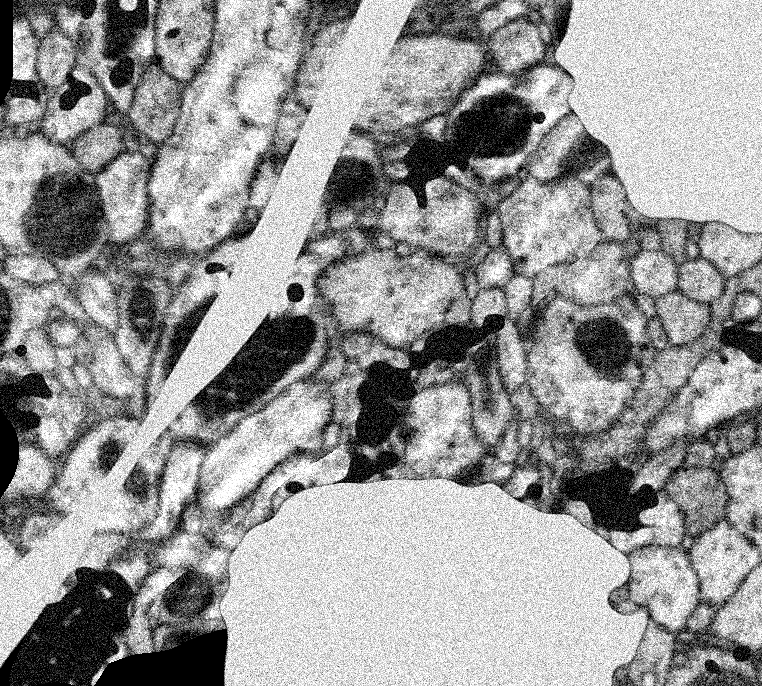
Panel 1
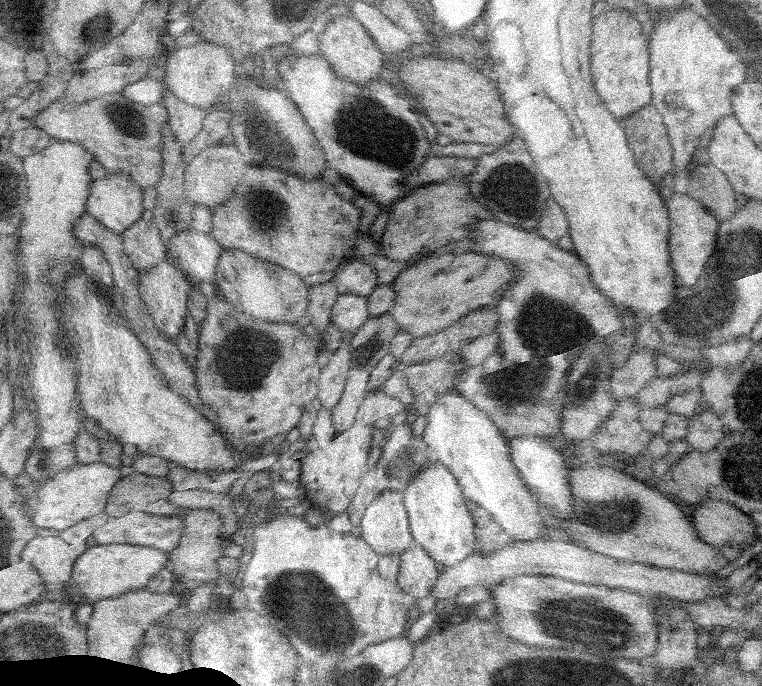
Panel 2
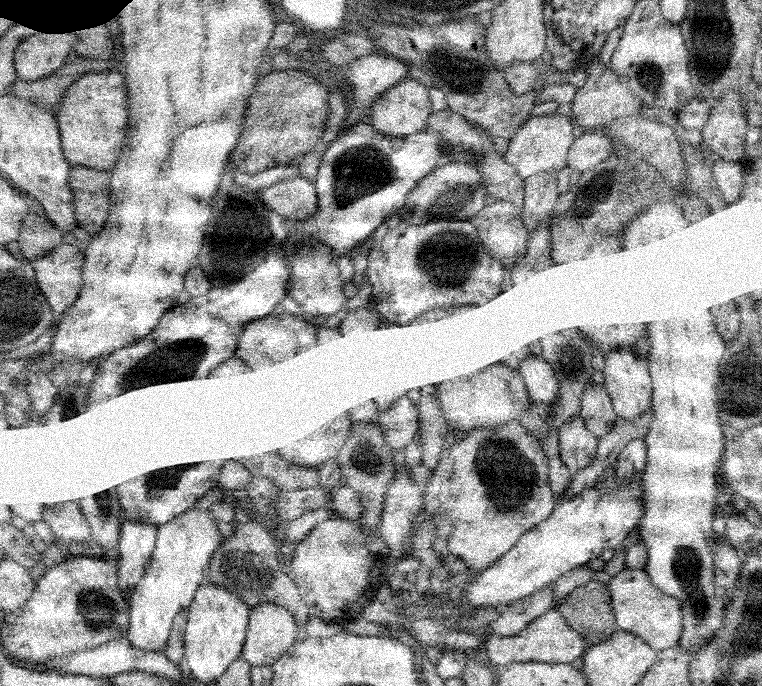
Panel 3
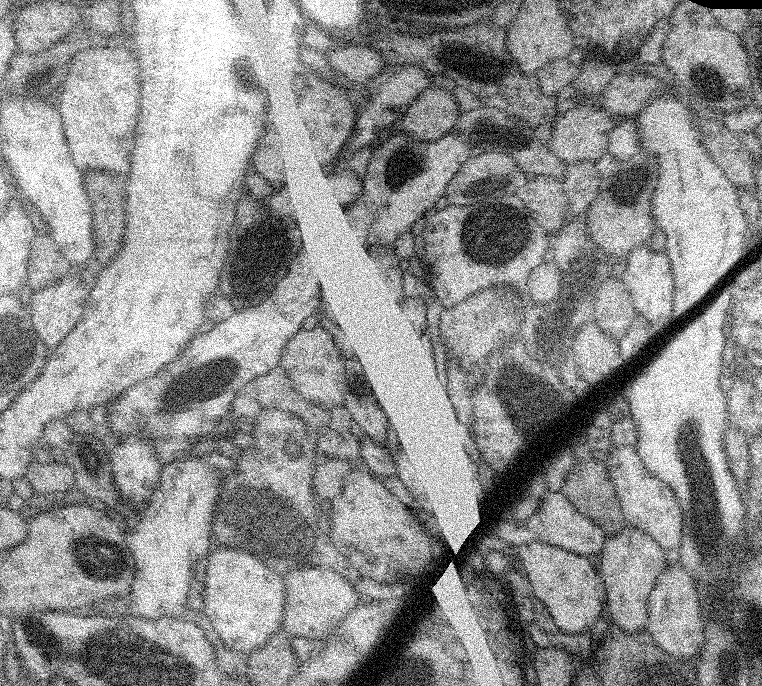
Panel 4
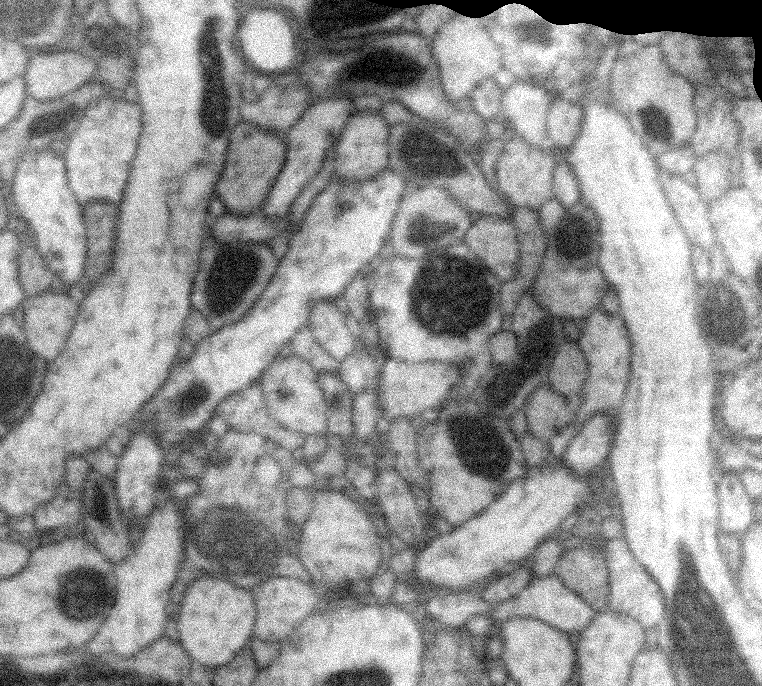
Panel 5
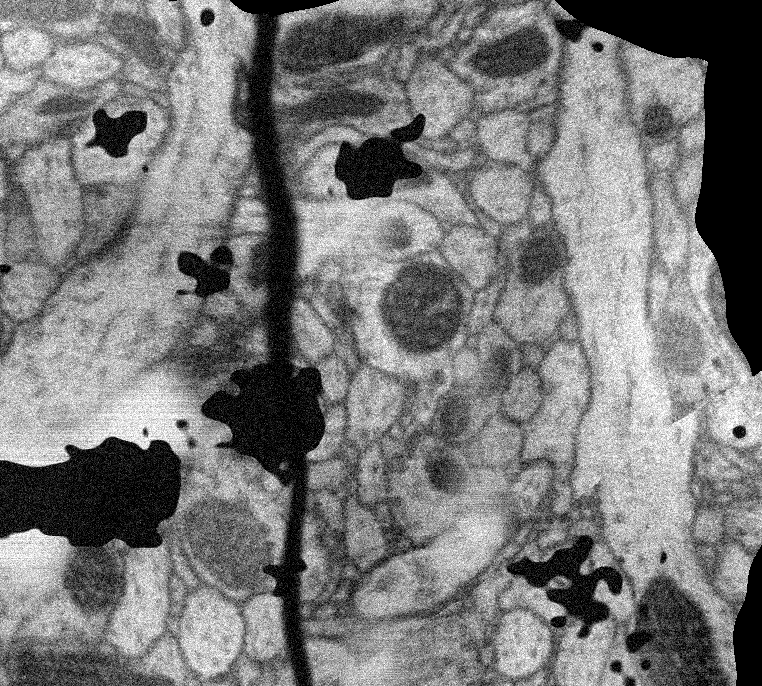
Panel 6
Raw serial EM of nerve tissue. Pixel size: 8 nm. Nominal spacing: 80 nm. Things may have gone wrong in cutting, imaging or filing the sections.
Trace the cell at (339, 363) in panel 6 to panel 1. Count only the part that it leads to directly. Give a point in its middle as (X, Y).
(497, 270)

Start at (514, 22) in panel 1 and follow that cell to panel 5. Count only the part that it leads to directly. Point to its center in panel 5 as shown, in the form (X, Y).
(363, 150)

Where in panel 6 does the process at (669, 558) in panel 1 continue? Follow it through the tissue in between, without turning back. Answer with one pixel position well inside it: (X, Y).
(524, 644)

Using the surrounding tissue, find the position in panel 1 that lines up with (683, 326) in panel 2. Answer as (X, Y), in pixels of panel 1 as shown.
(69, 258)

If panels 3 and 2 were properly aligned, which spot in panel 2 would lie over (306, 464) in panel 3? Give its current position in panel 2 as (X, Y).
(419, 339)

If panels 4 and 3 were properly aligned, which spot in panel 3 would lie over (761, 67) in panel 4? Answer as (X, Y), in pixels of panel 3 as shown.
(702, 64)

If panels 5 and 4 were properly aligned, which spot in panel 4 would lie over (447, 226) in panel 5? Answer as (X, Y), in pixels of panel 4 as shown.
(499, 184)

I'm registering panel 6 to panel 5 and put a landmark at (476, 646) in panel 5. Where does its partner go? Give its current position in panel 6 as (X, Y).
(468, 634)

